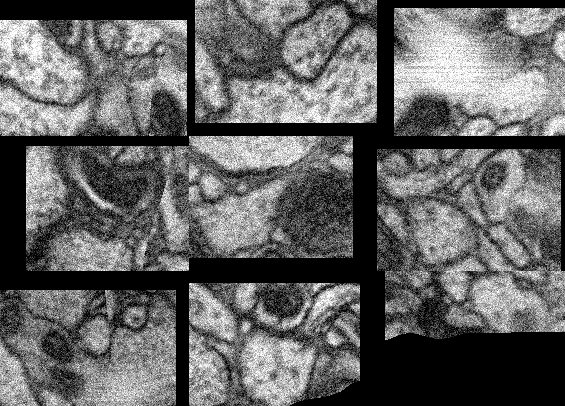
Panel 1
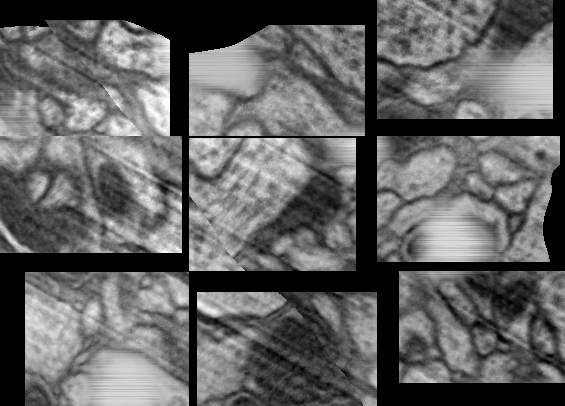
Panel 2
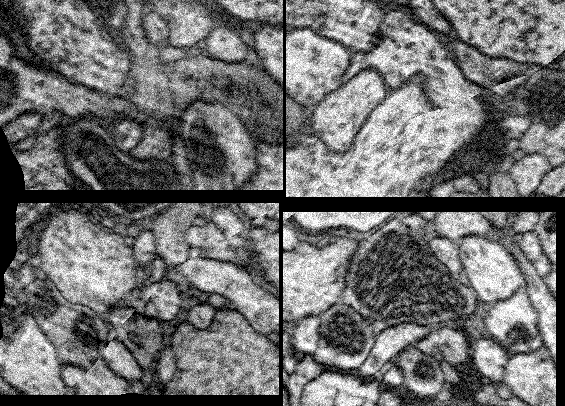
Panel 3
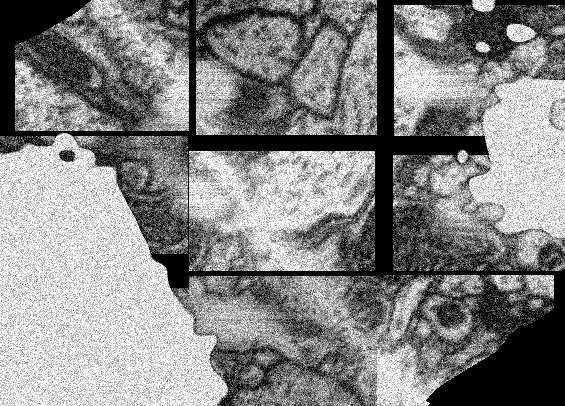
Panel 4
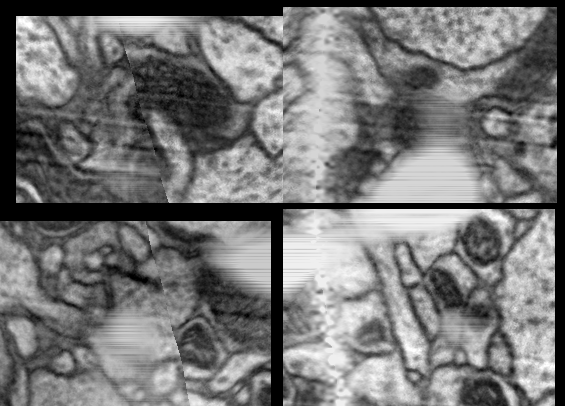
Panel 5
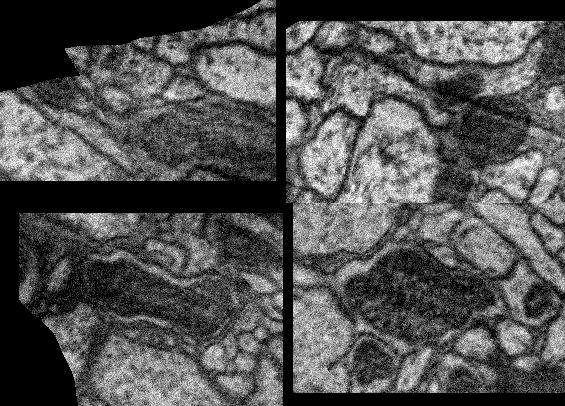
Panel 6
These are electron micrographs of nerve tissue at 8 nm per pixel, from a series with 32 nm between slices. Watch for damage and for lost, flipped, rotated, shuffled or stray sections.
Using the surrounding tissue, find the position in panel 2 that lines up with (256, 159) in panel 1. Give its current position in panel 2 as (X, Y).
(234, 306)

